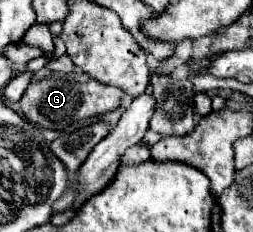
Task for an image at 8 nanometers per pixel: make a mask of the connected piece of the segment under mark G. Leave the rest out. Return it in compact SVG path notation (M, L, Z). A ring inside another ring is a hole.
M52 72L44 80L30 82L30 86L26 88L26 92L24 92L22 100L20 100L20 108L22 108L28 122L32 122L32 124L36 124L40 128L62 130L62 126L66 126L66 124L70 124L74 120L92 118L96 114L118 108L122 98L124 98L124 92L120 88L102 84L98 80L92 80L82 72L76 72L76 74Z

